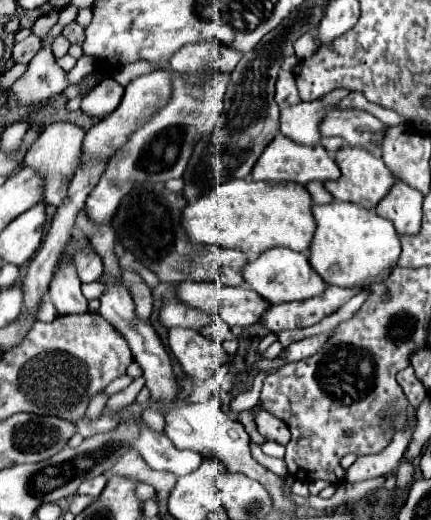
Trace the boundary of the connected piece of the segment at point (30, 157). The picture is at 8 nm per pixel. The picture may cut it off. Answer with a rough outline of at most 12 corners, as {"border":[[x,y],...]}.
{"border":[[45,127],[23,165],[45,177],[43,203],[59,207],[81,161],[85,129]]}

